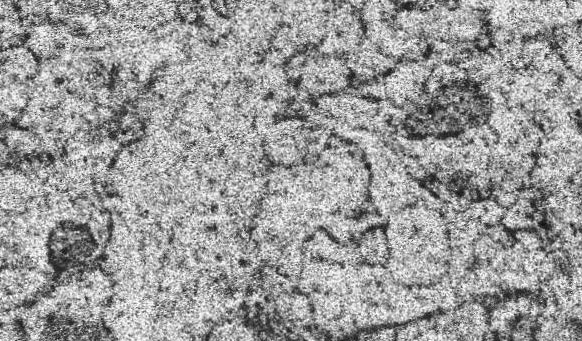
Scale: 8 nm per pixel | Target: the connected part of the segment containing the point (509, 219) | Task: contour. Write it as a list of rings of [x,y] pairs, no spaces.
[[[518,200],[510,208],[506,208],[502,224],[508,230],[520,230],[520,228],[532,228],[532,202],[530,200]]]

